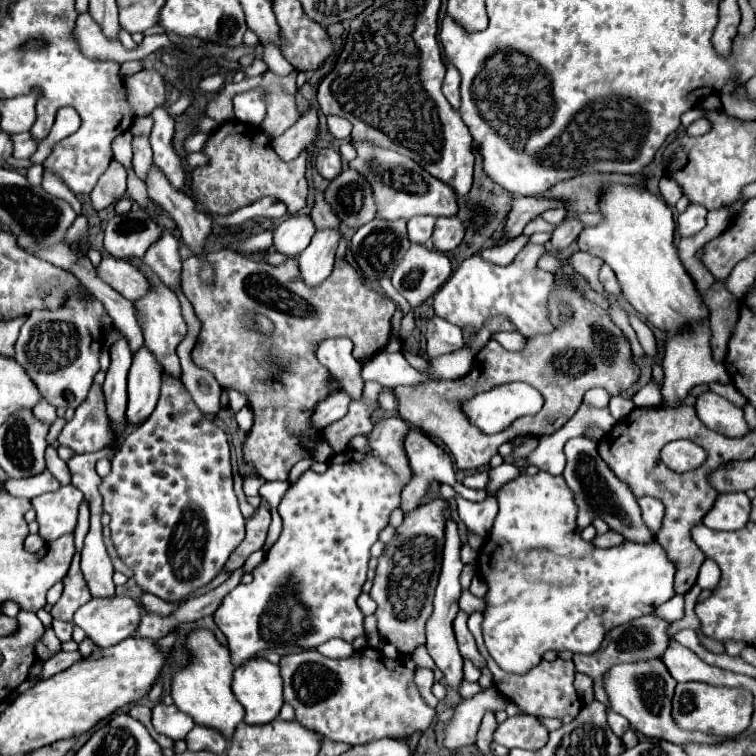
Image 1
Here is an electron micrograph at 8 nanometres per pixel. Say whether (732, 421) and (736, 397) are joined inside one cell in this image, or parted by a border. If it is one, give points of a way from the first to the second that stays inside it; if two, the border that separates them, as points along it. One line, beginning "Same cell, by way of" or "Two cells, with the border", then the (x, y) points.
Two cells, with the border (709, 389), (712, 392), (719, 394), (721, 397), (726, 398), (726, 400), (733, 402), (736, 406), (742, 408)

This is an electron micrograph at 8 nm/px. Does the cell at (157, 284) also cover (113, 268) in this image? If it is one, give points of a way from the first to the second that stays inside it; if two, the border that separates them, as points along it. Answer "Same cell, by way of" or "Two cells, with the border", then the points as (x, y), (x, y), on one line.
Two cells, with the border (127, 259), (127, 262), (134, 266), (134, 268), (137, 268), (146, 275), (148, 282), (151, 284), (148, 293), (143, 299), (139, 299)

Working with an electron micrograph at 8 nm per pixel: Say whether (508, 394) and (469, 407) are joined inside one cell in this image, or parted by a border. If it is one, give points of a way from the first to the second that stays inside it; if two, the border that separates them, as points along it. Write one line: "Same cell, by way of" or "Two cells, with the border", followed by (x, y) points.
Same cell, by way of (488, 406)

